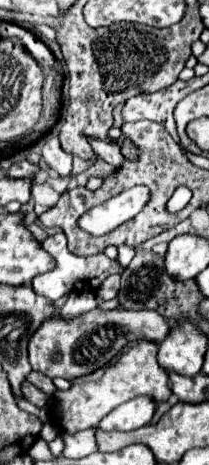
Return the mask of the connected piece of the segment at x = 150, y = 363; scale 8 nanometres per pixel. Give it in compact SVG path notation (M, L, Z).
M138 341L130 351L126 351L110 369L106 369L104 377L98 383L84 383L84 385L72 385L68 391L56 391L54 393L54 407L52 417L58 421L62 433L78 433L88 427L96 427L104 415L108 415L114 407L122 405L124 401L130 401L138 395L148 395L156 403L168 401L172 395L170 383L168 383L168 371L158 365L156 361L158 345L154 341Z

